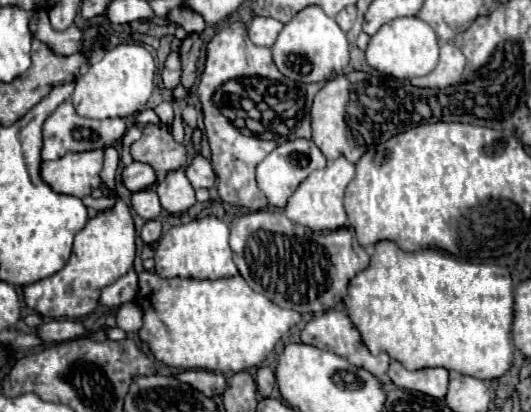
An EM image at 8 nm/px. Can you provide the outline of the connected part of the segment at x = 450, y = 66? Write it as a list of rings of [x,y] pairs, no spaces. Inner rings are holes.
[[[446,42],[440,48],[438,66],[426,76],[412,78],[412,84],[420,88],[448,88],[460,80],[464,66],[466,66],[464,54],[454,44]]]

